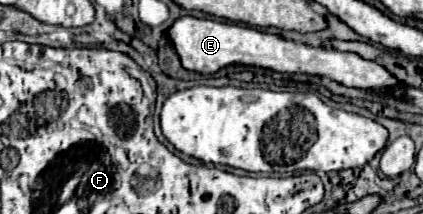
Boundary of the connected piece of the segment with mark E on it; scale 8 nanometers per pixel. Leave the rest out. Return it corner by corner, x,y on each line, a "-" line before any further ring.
184,16
178,18
168,28
168,38
174,44
174,50
178,52
182,66
186,70
194,70
200,74
214,74
228,64
240,64
240,66
254,66
272,72
288,72
288,74
302,72
302,74
324,76
344,86
364,88
372,92
382,92
398,84
398,80
392,74
388,74
388,70
384,70
380,64
372,60
360,58
358,54
340,52
334,48
314,48
294,40
286,40
286,38
282,40
280,36
266,38
266,32
229,21
200,20
200,18

